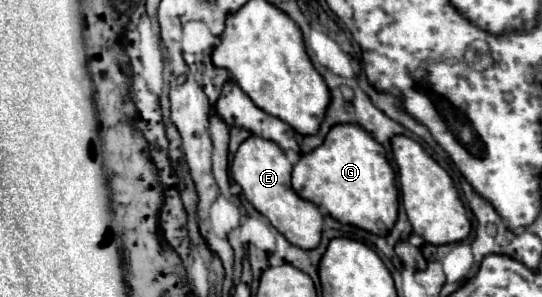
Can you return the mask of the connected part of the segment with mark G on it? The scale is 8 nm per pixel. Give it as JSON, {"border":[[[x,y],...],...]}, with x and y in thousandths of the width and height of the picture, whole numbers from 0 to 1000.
{"border":[[[624,418],[605,444],[605,458],[590,498],[554,525],[554,539],[539,579],[539,633],[557,673],[568,673],[568,680],[598,700],[616,741],[624,741],[631,754],[661,761],[694,795],[716,795],[734,734],[736,640],[731,640],[727,572],[712,539],[712,505],[664,424]]]}

